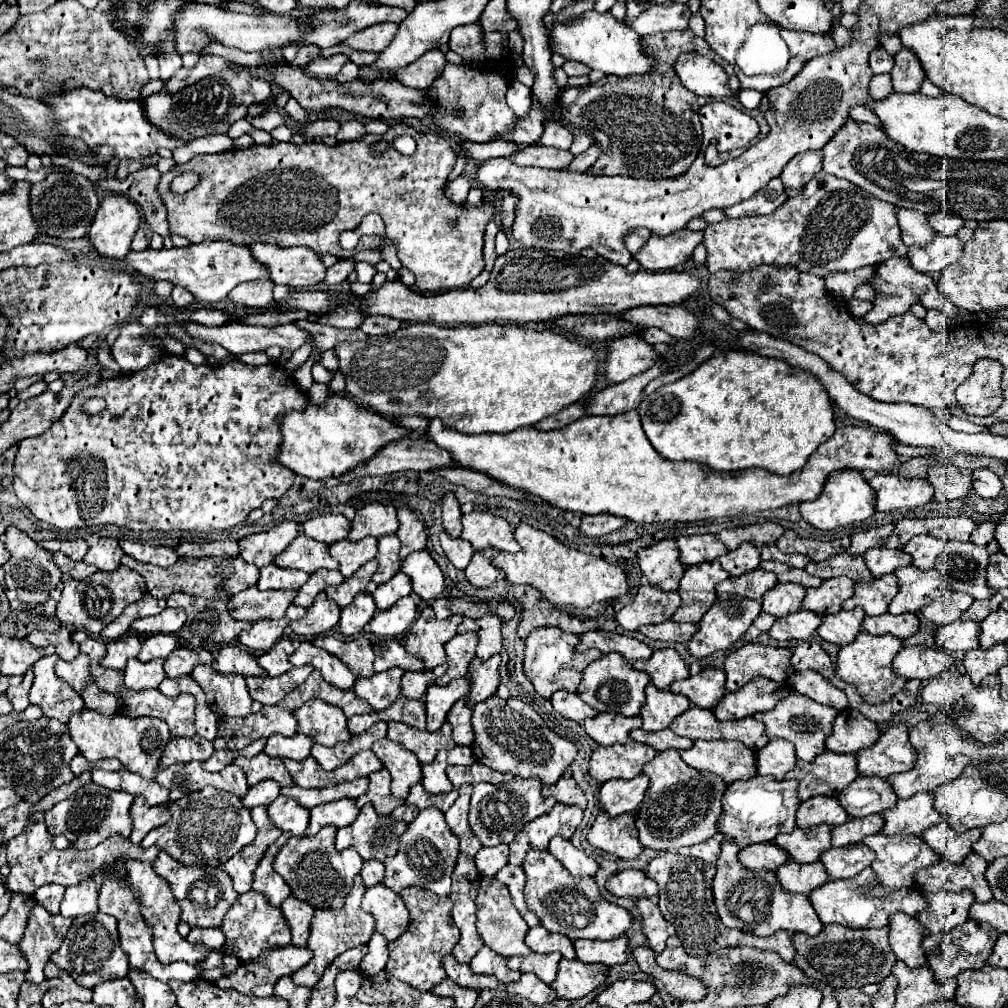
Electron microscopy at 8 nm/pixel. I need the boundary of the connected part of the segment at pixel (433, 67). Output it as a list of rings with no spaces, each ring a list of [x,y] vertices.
[[[428,50],[416,62],[408,64],[406,68],[398,68],[396,80],[408,88],[424,90],[428,88],[428,84],[432,84],[432,80],[436,80],[444,64],[446,64],[446,58],[442,58],[440,50]]]

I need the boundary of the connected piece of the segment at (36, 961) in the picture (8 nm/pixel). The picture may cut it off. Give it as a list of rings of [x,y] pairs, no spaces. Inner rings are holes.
[[[36,904],[30,910],[26,932],[18,944],[22,956],[28,960],[26,970],[26,982],[40,984],[44,982],[44,966],[48,962],[48,956],[60,948],[68,928],[72,924],[72,918],[64,916],[52,916],[48,914],[40,904]]]

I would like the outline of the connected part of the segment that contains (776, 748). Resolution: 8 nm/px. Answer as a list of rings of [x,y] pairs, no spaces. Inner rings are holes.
[[[770,740],[756,752],[756,774],[760,776],[772,776],[774,780],[780,780],[794,764],[796,754],[792,744],[786,740]]]

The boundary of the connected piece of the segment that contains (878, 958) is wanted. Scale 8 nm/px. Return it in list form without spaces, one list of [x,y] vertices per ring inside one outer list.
[[[824,926],[824,930],[810,938],[804,934],[792,936],[796,948],[796,966],[804,974],[814,980],[824,980],[832,988],[850,988],[850,986],[864,986],[872,982],[880,982],[884,976],[890,974],[892,966],[896,964],[896,956],[888,948],[888,928],[880,930],[852,930],[844,926]]]

